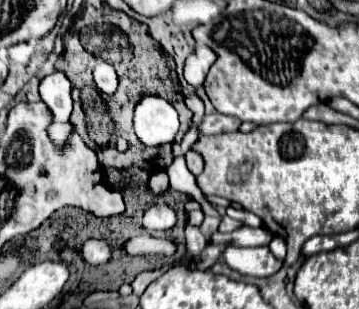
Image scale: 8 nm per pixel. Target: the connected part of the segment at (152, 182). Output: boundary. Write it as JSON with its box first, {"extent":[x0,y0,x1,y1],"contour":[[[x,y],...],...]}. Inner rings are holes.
{"extent":[148,170,170,194],"contour":[[[160,170],[160,172],[151,174],[148,181],[148,186],[151,190],[154,190],[156,194],[165,193],[170,188],[169,179],[166,171]]]}

